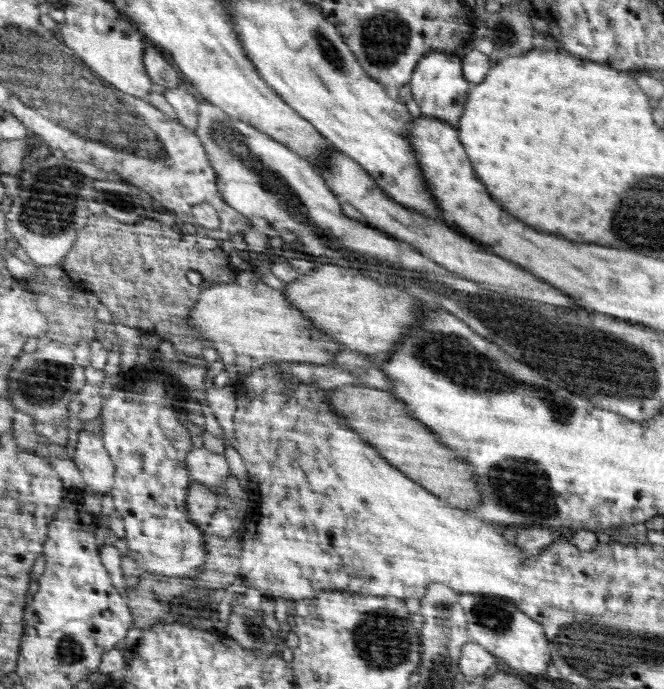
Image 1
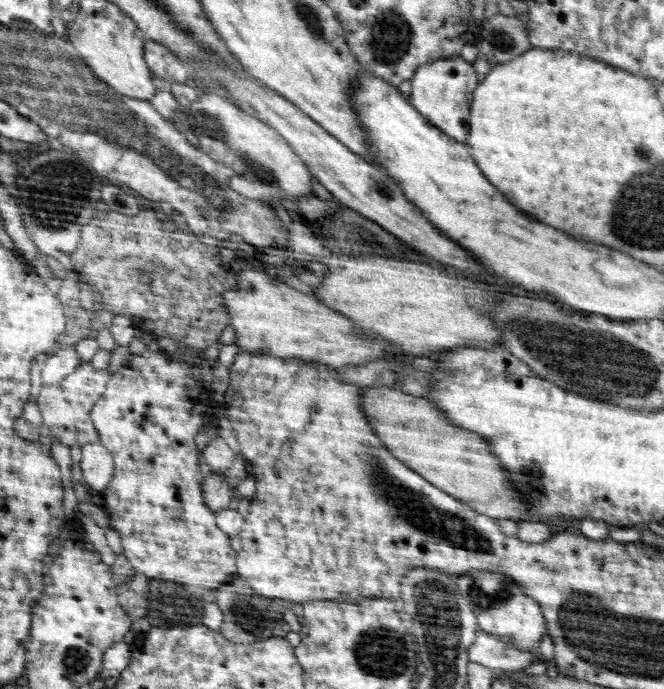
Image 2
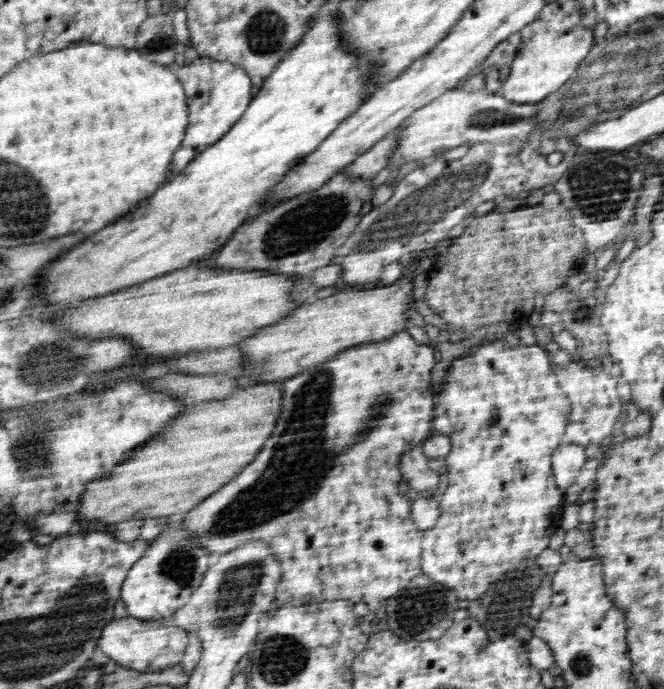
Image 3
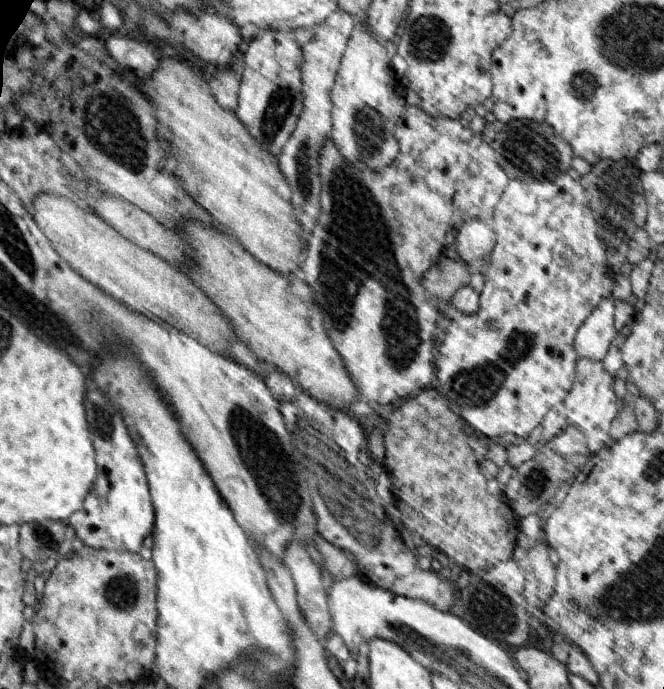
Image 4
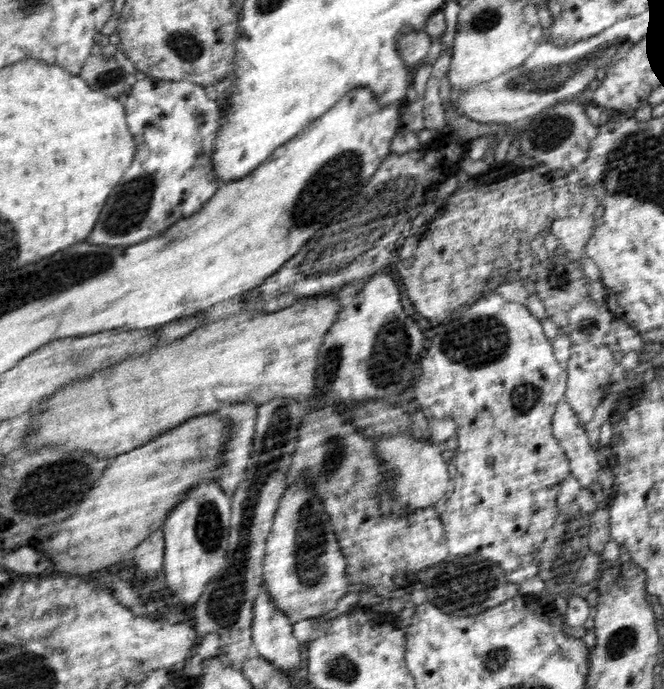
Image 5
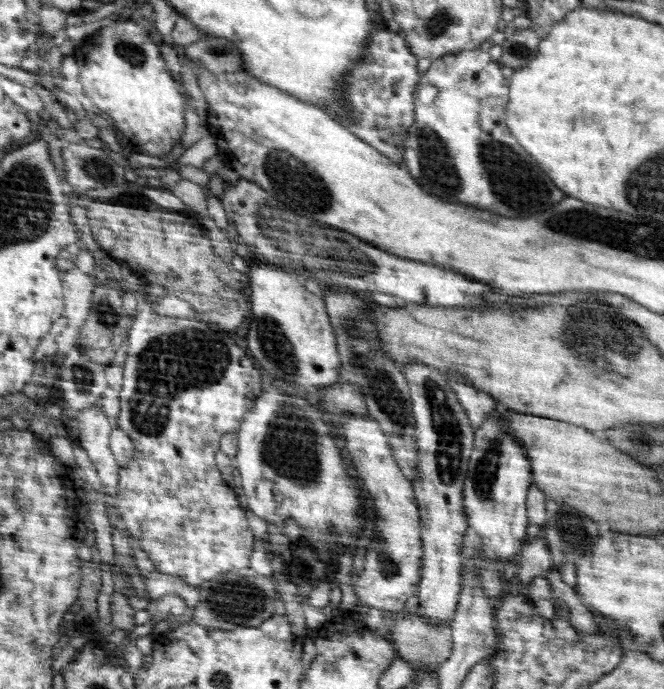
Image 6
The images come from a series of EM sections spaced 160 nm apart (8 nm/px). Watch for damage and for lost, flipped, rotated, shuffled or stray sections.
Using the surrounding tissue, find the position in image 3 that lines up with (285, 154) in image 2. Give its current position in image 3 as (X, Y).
(378, 154)

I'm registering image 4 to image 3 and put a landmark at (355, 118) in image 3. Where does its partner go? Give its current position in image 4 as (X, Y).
(254, 558)

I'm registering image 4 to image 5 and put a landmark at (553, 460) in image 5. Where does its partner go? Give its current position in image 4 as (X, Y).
(578, 300)

